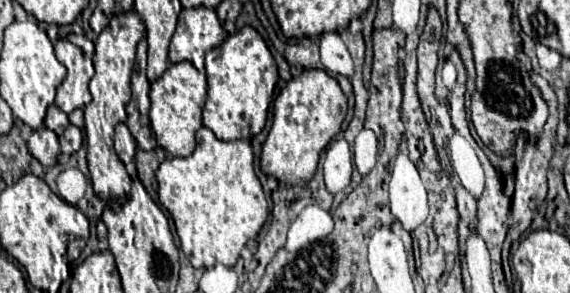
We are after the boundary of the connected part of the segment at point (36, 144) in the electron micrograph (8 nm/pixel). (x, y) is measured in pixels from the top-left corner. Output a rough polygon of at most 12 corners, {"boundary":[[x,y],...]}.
{"boundary":[[43,127],[27,141],[45,167],[57,165],[57,135]]}

